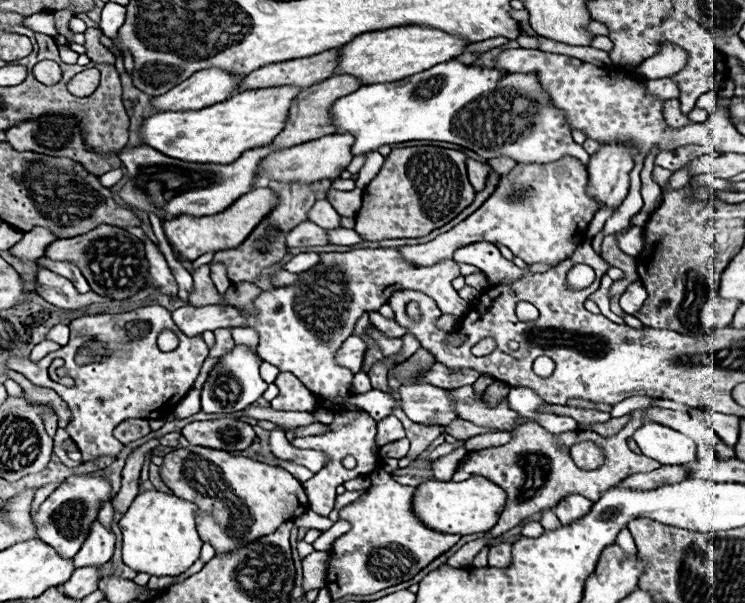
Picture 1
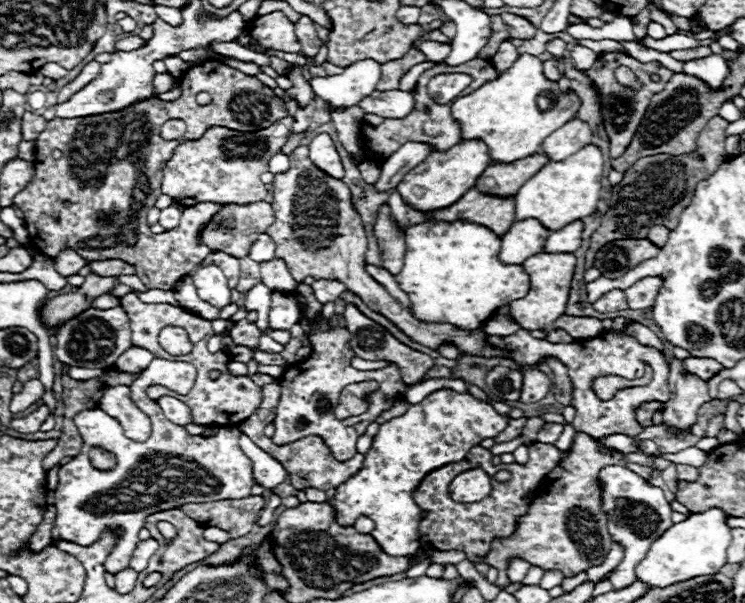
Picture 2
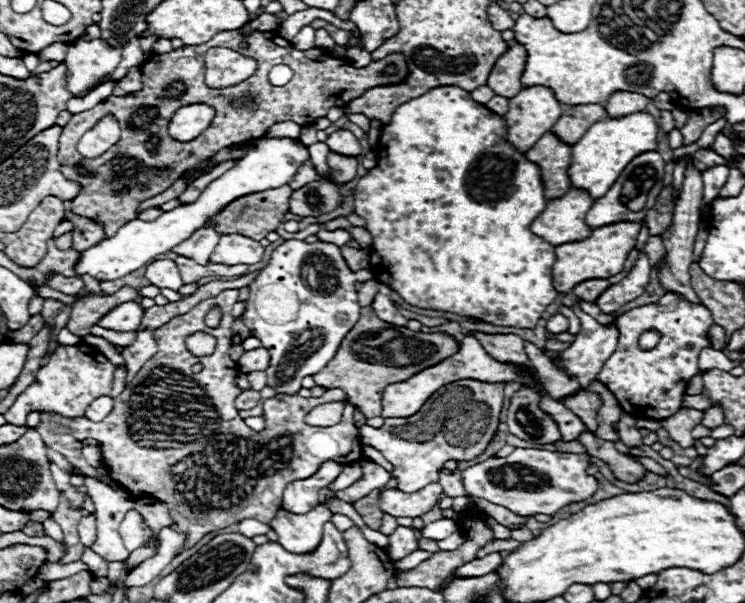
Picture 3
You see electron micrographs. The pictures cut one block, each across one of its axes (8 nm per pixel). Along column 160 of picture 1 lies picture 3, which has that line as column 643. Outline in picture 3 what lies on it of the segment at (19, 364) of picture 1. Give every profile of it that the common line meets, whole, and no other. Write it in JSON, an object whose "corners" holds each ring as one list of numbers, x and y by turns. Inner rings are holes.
{"corners":[[666,292,656,304,624,312,616,318,616,326,620,326,618,348,606,360,596,380,608,386,628,414,636,414,636,418,664,420,680,410,688,380,698,372,698,354,708,346,704,332,712,322,712,314,706,306,692,304,676,292],[650,328,662,332,662,338,654,350,644,352,638,348,638,336]]}

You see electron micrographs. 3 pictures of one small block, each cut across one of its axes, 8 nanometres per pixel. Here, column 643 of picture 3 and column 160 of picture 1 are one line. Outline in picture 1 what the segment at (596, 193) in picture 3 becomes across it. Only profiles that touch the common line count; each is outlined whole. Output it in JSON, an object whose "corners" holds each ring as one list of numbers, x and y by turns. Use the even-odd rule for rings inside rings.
{"corners":[[278,86,272,90,246,90,214,106,188,112,158,112,144,118,140,126,140,144,150,146,164,156,200,162,200,164,232,164,246,150,262,148,272,142,288,118,288,106,298,94,294,86]]}

